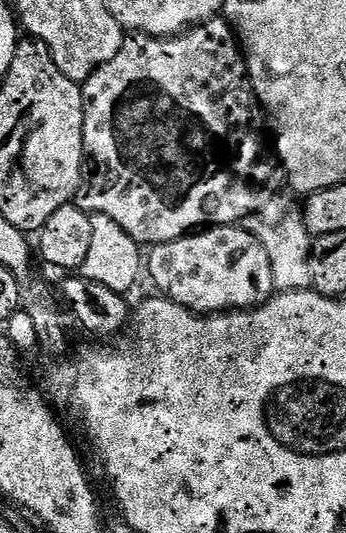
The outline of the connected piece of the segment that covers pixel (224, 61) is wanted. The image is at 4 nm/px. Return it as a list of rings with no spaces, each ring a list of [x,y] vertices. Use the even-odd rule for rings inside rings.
[[[215,18],[196,24],[176,36],[144,36],[130,34],[125,37],[120,50],[110,62],[104,62],[81,85],[84,102],[84,175],[80,195],[76,203],[80,210],[96,216],[107,216],[120,226],[140,246],[153,246],[172,242],[176,238],[193,233],[203,226],[234,226],[245,221],[267,199],[266,187],[276,172],[276,164],[266,153],[266,144],[258,133],[258,124],[254,115],[259,115],[260,105],[254,96],[254,87],[250,84],[250,75],[246,69],[246,57],[243,56],[238,37],[225,19]]]

